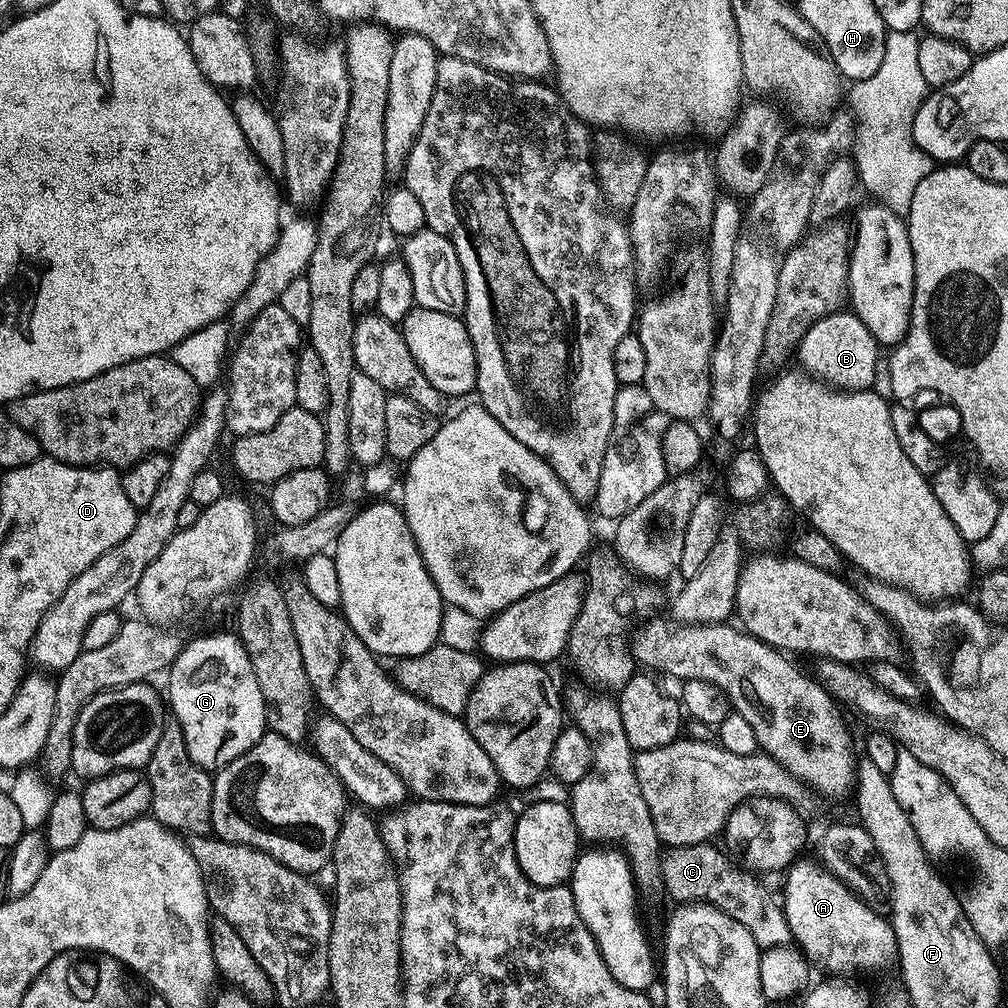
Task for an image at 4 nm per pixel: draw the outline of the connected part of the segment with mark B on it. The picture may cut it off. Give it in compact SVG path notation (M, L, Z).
M841 310L814 322L802 338L798 349L799 367L807 375L846 392L866 392L876 380L876 351L878 345L870 330L851 310Z

